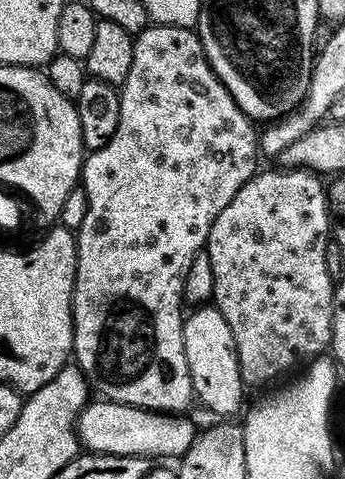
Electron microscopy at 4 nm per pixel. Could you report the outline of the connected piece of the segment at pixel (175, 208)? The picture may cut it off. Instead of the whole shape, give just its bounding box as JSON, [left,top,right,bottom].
[71,24,258,415]

